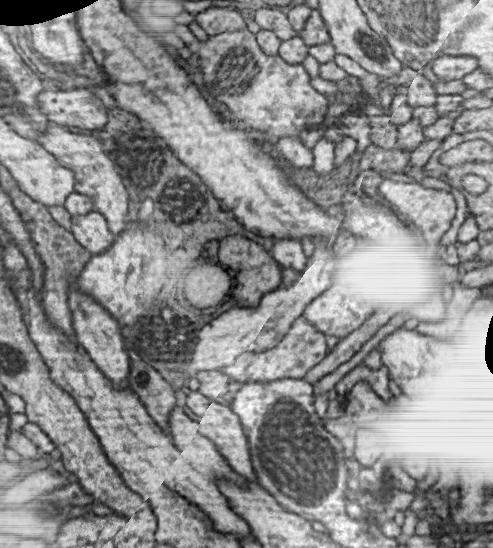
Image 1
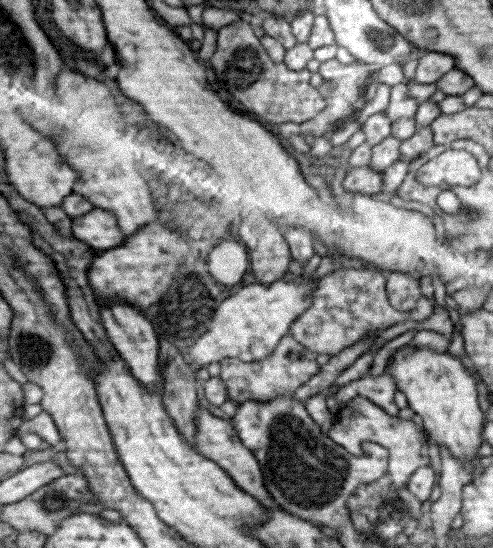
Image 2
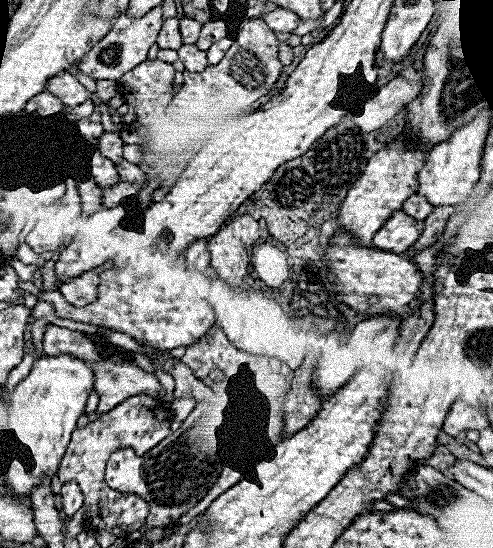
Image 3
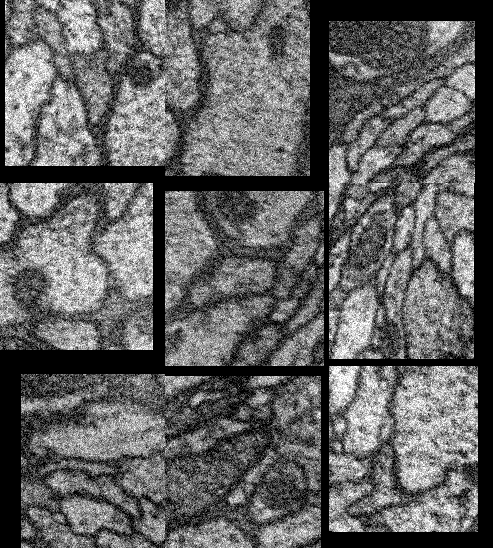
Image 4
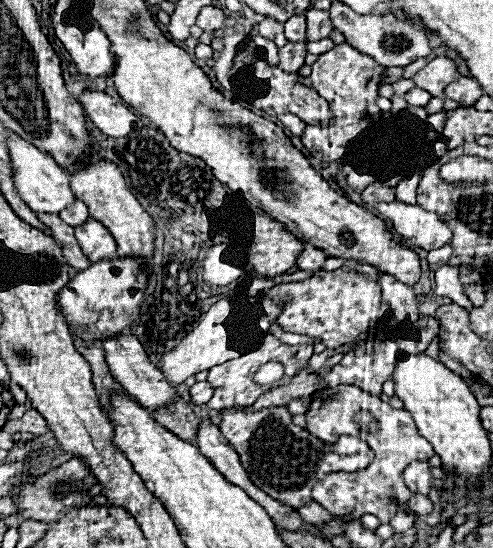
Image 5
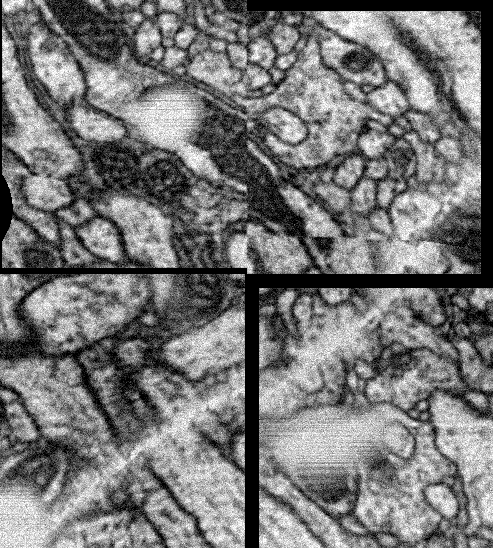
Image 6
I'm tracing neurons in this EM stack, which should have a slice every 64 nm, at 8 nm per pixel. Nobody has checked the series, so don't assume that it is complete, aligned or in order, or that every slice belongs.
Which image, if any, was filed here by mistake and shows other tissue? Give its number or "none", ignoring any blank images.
4

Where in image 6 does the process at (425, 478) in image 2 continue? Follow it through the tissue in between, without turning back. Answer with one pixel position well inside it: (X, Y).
(440, 496)

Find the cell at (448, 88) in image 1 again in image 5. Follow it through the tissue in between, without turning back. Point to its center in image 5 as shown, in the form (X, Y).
(415, 97)

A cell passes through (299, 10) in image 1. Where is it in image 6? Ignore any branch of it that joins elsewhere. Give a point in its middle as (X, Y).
(261, 52)

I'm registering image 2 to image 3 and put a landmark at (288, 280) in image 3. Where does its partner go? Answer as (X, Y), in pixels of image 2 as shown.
(213, 276)

